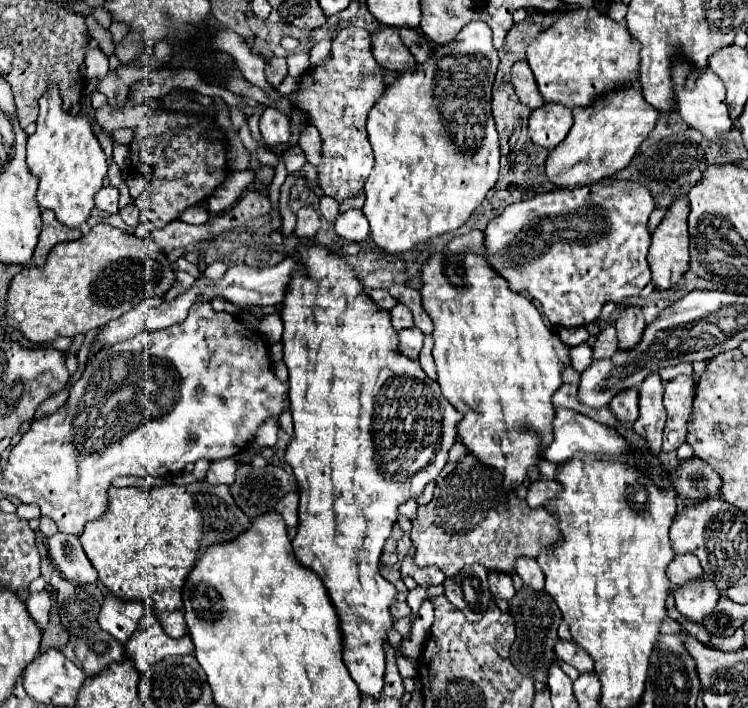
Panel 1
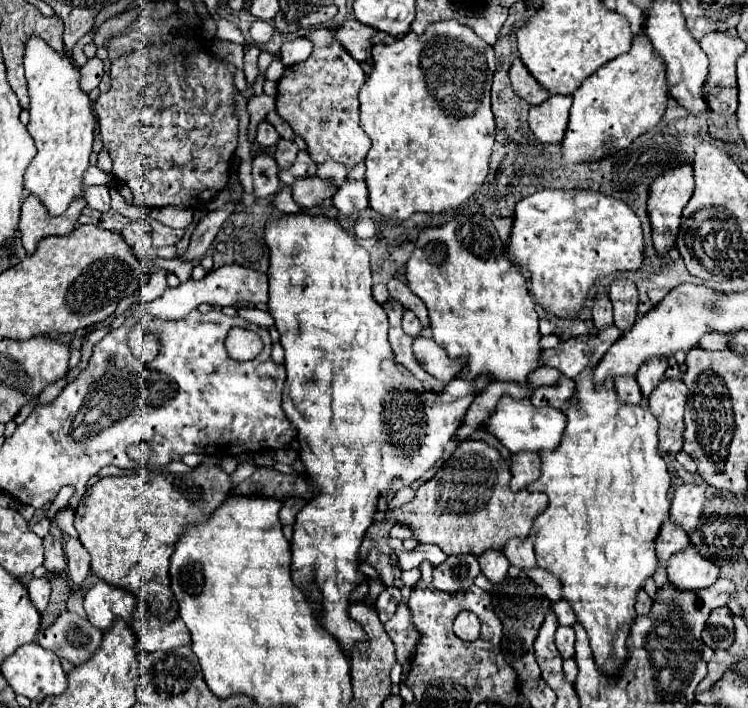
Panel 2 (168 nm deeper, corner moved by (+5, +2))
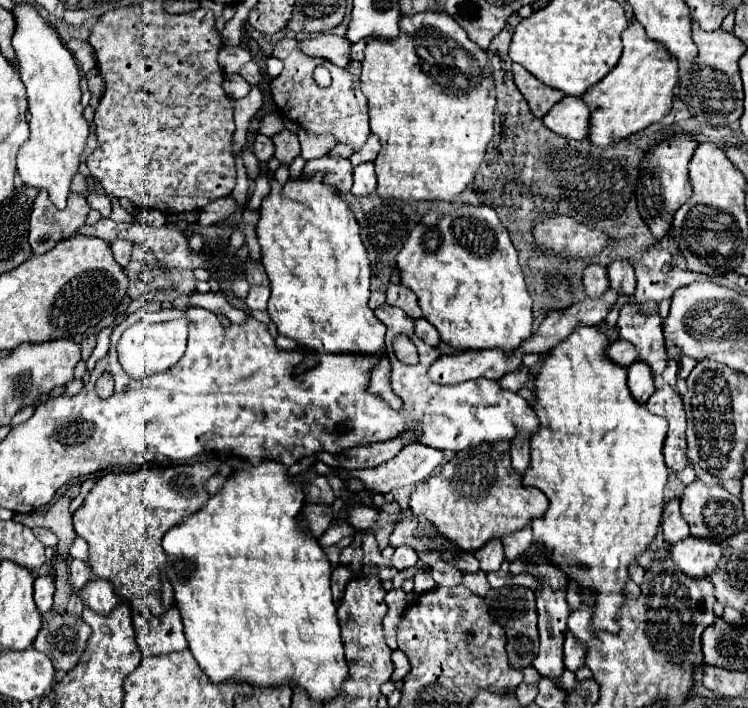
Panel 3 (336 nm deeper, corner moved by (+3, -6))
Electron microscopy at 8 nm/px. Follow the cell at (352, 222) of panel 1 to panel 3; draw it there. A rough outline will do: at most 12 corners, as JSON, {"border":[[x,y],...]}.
{"border":[[373,163],[353,169],[351,193],[365,197],[377,187]]}

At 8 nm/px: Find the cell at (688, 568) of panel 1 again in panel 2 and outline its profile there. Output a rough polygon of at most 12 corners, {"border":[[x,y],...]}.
{"border":[[667,519],[659,529],[657,559],[663,567],[673,553],[689,547],[689,537]]}

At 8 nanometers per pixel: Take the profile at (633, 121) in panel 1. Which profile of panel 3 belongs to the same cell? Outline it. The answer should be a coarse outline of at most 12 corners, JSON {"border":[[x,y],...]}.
{"border":[[631,21],[581,97],[607,149],[671,111],[677,61]]}

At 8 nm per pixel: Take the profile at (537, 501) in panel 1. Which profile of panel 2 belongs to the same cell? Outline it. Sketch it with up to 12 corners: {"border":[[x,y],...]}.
{"border":[[523,451],[511,455],[511,491],[539,477],[541,459]]}

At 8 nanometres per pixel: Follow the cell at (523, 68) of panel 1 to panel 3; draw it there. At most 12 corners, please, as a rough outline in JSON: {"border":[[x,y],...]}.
{"border":[[513,63],[515,85],[531,113],[543,117],[565,95]]}

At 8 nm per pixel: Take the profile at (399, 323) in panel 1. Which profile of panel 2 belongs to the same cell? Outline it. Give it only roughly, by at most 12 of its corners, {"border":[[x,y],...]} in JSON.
{"border":[[411,311],[403,315],[403,329],[413,337],[421,333],[421,323]]}

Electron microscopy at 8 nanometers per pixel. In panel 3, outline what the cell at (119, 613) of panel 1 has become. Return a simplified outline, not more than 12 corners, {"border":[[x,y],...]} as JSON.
{"border":[[103,579],[85,585],[79,595],[99,615],[121,603],[113,585]]}

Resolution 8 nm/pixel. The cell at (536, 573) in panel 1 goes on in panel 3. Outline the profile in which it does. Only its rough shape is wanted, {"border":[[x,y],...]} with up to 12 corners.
{"border":[[529,525],[503,537],[505,559],[519,559],[533,543]]}

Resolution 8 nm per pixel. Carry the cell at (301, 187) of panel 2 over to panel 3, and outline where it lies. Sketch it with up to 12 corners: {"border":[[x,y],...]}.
{"border":[[341,157],[311,159],[301,177],[323,173],[341,195],[351,189],[353,167]]}

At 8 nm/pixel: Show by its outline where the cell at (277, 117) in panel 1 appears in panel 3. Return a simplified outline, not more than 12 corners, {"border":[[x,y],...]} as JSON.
{"border":[[265,135],[255,139],[255,157],[269,161],[273,157],[273,141]]}

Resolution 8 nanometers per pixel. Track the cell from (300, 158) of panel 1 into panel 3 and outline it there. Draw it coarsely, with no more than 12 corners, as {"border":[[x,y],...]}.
{"border":[[281,131],[273,137],[275,159],[291,165],[301,155],[295,133]]}

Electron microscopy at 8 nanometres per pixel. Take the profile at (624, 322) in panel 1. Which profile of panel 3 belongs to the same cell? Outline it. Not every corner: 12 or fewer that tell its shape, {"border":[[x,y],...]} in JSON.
{"border":[[629,261],[607,269],[611,289],[633,301],[635,273]]}

